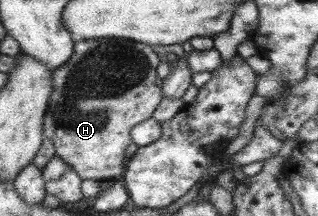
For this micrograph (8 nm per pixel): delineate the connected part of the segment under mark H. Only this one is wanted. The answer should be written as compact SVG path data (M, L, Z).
M124 38L77 39L66 64L53 70L52 92L44 113L41 134L44 139L52 141L55 155L71 166L81 180L120 180L127 161L123 152L131 144L129 130L134 123L148 119L163 98L160 87L154 84L158 64L159 56L146 43Z

